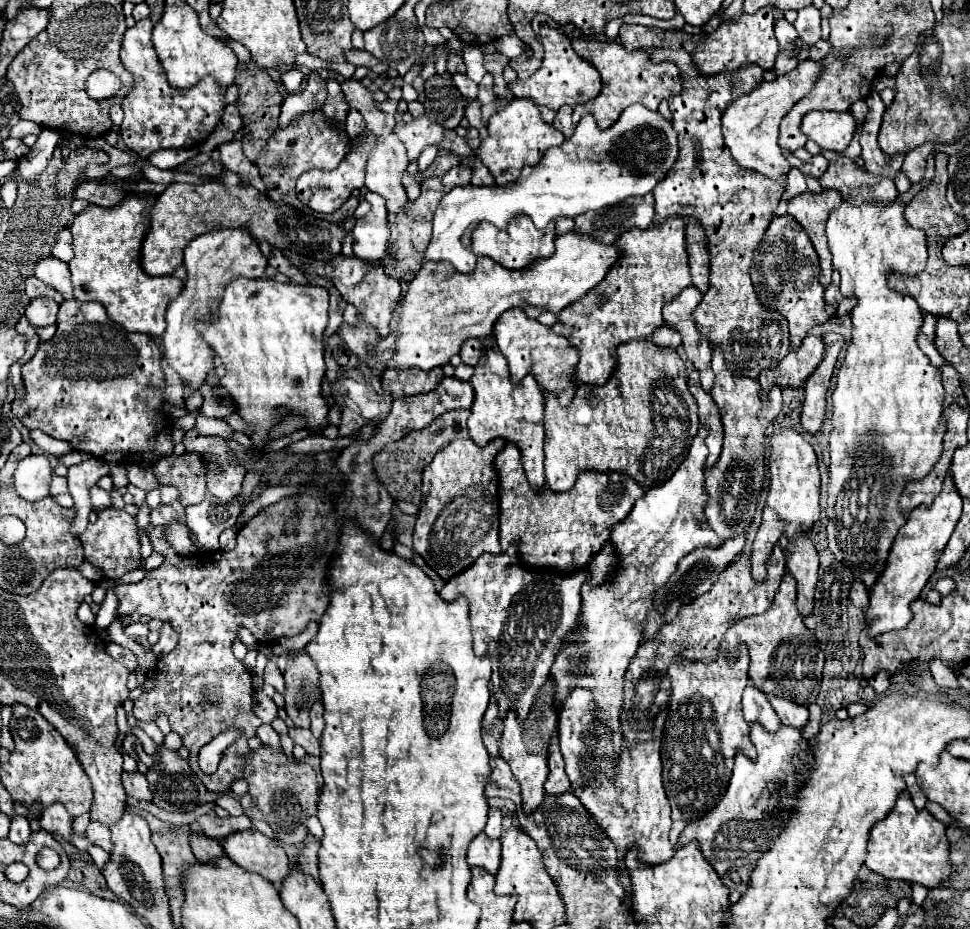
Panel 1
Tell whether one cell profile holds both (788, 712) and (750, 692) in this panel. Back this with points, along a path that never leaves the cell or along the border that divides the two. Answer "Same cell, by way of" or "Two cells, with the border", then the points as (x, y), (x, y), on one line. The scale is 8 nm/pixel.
Two cells, with the border (767, 695), (767, 698), (769, 699), (771, 706), (773, 706), (775, 712), (779, 715), (782, 725)

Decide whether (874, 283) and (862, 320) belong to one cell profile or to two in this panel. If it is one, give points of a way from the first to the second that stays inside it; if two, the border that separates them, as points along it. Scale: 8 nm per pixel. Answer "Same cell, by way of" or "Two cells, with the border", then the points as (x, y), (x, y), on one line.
Same cell, by way of (870, 302)

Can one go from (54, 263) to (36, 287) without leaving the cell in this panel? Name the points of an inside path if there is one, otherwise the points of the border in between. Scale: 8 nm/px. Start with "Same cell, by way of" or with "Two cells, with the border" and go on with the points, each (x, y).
Two cells, with the border (34, 275), (39, 280), (41, 280), (41, 282), (44, 282), (45, 284), (52, 286), (52, 289), (55, 289), (59, 294), (62, 294), (65, 300)

